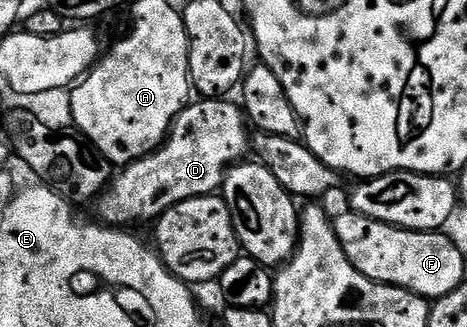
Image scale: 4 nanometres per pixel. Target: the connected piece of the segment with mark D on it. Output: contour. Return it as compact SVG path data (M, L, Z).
M199 98L198 103L191 102L176 118L174 126L166 137L165 143L152 154L136 160L134 163L125 164L122 171L113 176L112 182L97 200L97 218L103 224L115 229L125 228L125 223L138 223L141 219L157 221L169 207L180 201L188 201L192 197L213 195L226 182L226 172L231 167L243 162L252 147L251 132L246 132L248 120L237 102L229 103L229 98L204 99Z

